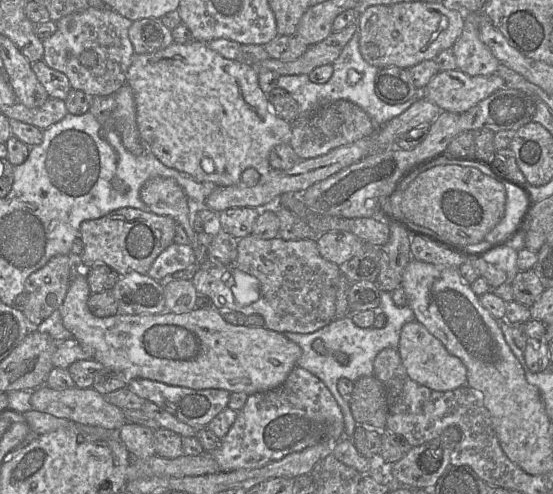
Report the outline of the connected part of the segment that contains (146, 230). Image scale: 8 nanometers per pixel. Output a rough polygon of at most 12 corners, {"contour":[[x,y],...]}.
{"contour":[[125,207],[80,225],[75,267],[147,274],[177,222]]}

